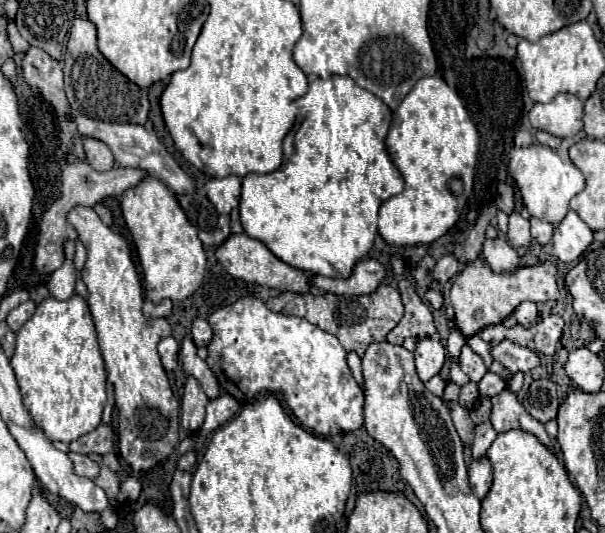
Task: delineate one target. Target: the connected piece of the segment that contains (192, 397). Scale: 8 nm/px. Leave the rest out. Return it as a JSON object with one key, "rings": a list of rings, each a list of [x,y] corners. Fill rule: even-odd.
{"rings":[[[187,377],[185,393],[183,393],[183,399],[181,399],[181,427],[185,429],[187,437],[197,433],[199,427],[203,425],[207,401],[209,399],[201,391],[199,383],[193,377]]]}

